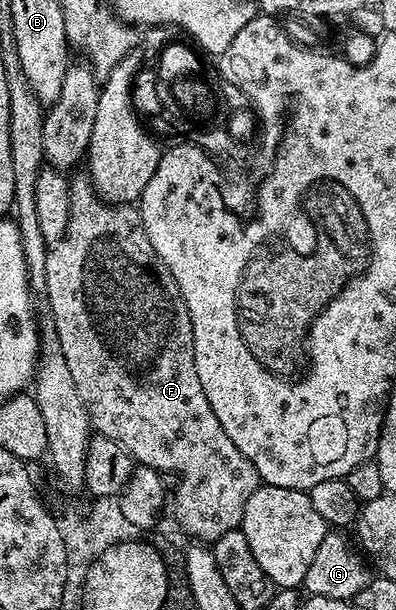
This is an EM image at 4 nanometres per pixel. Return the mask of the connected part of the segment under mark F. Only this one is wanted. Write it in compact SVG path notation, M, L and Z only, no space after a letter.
M85 174L74 175L69 189L71 218L67 234L47 254L44 299L49 300L48 311L55 318L59 346L63 346L67 370L71 370L79 398L83 398L92 431L119 442L138 465L156 468L161 474L174 472L181 479L177 493L172 493L171 508L173 504L177 524L193 536L189 538L197 542L223 538L223 534L240 528L243 510L247 510L251 494L262 487L263 481L255 466L243 458L239 446L227 438L227 430L219 426L219 418L215 418L215 410L211 410L211 402L203 394L195 370L191 314L187 314L183 294L179 294L171 270L167 270L159 254L155 254L151 238L147 238L140 207L108 204L97 195L92 180Z

